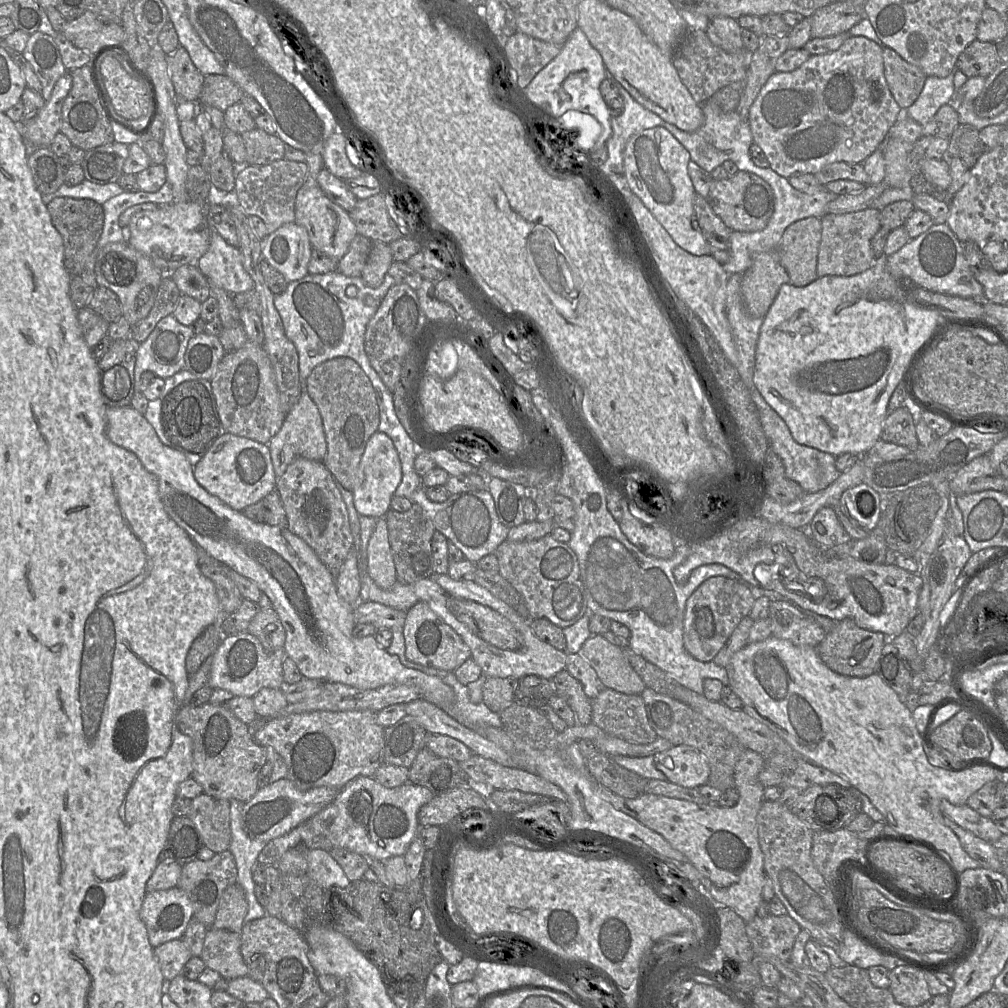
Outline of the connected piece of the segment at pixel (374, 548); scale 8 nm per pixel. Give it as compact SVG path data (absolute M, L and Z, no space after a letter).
M385 518L376 520L375 529L368 542L367 571L381 589L390 589L397 582Z

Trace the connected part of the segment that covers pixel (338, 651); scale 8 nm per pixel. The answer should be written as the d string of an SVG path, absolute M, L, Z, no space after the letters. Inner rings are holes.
M130 405L106 408L106 435L114 444L133 452L143 467L156 477L165 511L199 547L216 561L253 581L268 596L286 632L286 655L295 662L304 678L343 683L364 690L379 688L386 684L414 686L419 689L421 698L449 715L448 711L454 708L456 698L453 689L445 684L442 678L404 666L397 655L389 654L372 635L361 638L353 636L353 629L357 624L354 617L355 606L340 598L335 573L320 561L303 539L289 530L287 520L286 525L277 526L255 522L247 518L242 511L232 509L221 499L208 493L194 478L193 466L186 456L164 445L144 415Z

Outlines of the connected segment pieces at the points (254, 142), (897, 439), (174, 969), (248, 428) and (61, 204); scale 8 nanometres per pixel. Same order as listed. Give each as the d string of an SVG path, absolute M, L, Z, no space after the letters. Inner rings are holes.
M256 127L253 130L242 133L241 138L246 148L247 163L249 166L267 165L274 161L284 159L286 144L276 134L270 135Z
M906 405L889 412L883 422L880 439L905 446L911 450L918 448L916 424Z
M182 939L170 940L159 945L154 948L154 954L167 982L182 974L184 965L193 957Z
M251 340L238 350L227 352L210 380L217 412L224 432L268 444L284 422L278 388L270 359L263 345Z
M56 197L47 205L51 221L60 233L64 244L64 265L71 276L80 276L97 248L104 225L102 205L91 199Z

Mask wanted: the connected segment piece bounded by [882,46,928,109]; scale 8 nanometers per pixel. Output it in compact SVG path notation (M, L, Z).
M882 46L884 72L889 90L902 109L910 107L921 94L927 75L904 60L895 50Z

